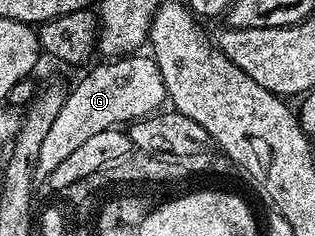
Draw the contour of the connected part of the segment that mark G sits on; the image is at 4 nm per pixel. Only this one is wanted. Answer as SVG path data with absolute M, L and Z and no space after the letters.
M129 54L127 57L104 61L90 70L74 87L67 92L62 110L58 111L53 126L38 150L36 164L37 178L47 179L50 171L67 159L80 144L86 143L93 135L115 127L140 120L157 112L167 100L162 73L150 55Z

